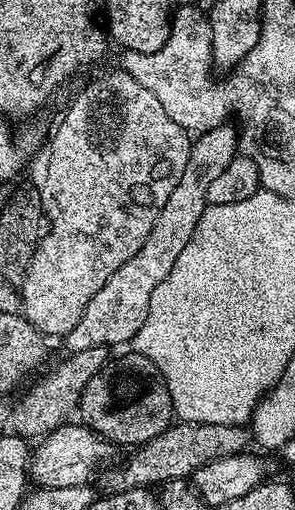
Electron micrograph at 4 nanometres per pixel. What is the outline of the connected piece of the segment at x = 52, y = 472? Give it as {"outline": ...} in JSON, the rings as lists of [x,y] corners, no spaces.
{"outline":[[[66,424],[55,428],[49,434],[44,435],[32,447],[29,455],[28,477],[37,481],[41,488],[71,488],[72,486],[88,486],[91,479],[110,461],[110,443],[89,429],[84,424]]]}

